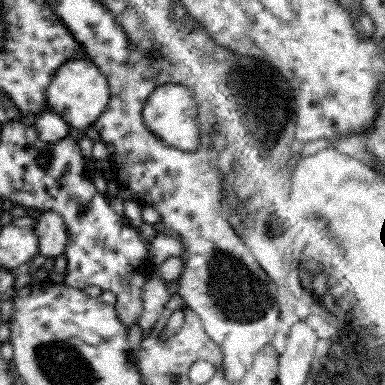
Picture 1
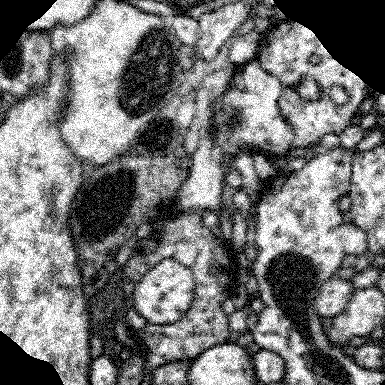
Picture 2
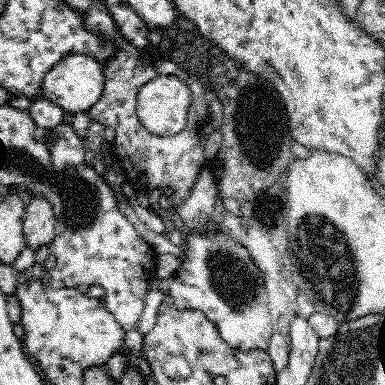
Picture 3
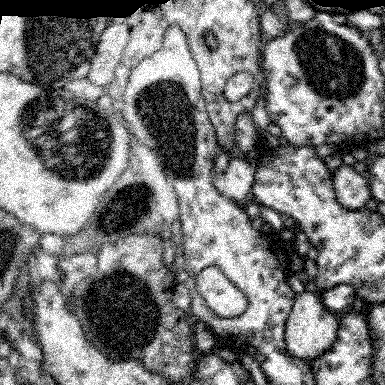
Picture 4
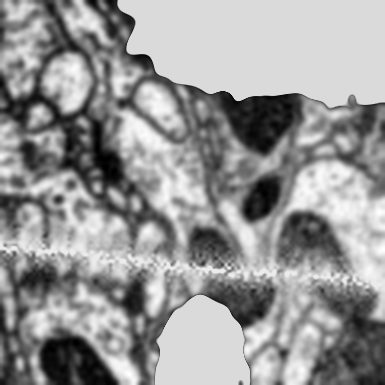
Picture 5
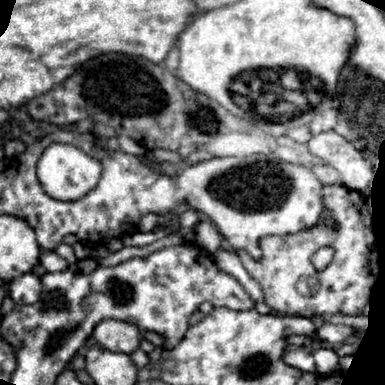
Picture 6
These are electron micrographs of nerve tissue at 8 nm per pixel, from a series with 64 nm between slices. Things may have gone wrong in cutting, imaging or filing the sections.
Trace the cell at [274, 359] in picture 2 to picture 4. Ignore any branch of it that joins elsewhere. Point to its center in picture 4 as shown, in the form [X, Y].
[338, 298]

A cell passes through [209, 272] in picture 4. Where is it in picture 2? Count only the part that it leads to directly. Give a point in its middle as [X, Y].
[163, 294]

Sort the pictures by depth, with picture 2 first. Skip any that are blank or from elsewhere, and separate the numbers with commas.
2, 3, 6, 1, 5, 4

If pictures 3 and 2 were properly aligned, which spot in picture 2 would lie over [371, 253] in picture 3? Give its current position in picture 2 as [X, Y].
[110, 51]

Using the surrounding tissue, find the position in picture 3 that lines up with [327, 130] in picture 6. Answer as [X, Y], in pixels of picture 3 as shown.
[315, 333]

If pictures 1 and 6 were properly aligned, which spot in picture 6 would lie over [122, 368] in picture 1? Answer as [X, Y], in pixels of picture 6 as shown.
[277, 324]

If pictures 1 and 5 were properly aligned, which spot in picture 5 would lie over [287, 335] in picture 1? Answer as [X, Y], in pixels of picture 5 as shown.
[289, 332]

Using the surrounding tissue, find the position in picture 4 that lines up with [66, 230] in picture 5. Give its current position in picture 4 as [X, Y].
[315, 187]

